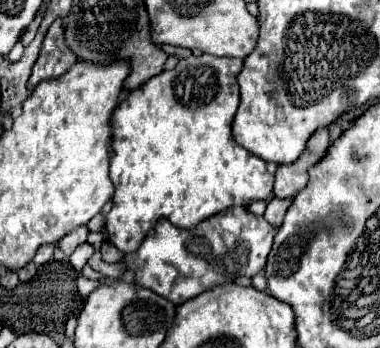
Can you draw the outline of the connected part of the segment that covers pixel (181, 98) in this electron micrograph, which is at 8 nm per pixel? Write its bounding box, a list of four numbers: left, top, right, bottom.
[106,54,274,252]

